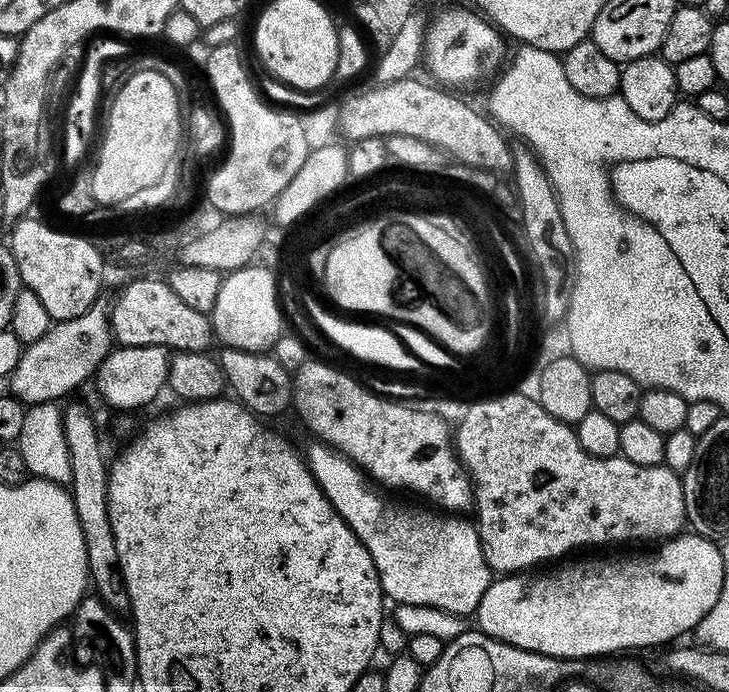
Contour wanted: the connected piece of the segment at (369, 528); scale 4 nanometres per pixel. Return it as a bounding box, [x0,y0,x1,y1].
[306,442,494,618]

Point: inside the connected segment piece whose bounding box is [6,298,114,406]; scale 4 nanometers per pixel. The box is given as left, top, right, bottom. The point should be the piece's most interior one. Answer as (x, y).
(70, 353)

